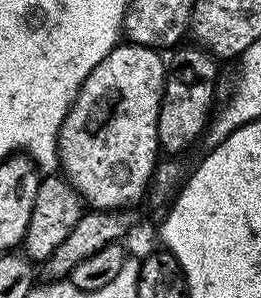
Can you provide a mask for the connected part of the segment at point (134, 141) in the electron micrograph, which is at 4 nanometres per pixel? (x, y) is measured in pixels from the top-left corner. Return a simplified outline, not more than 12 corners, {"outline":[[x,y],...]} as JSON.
{"outline":[[119,43],[58,135],[91,209],[130,210],[160,159],[168,64]]}

